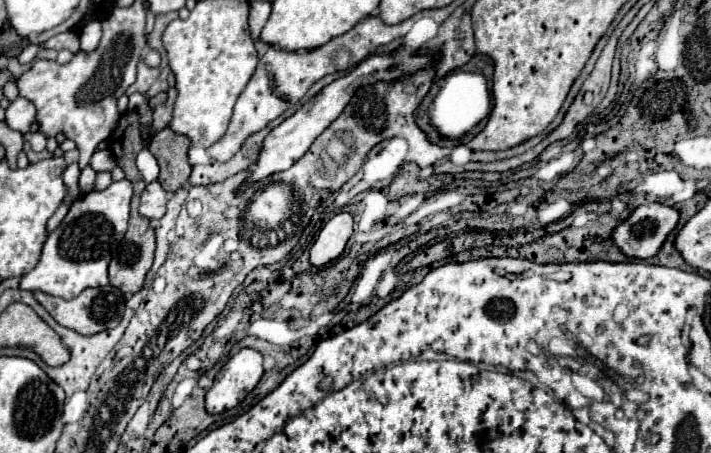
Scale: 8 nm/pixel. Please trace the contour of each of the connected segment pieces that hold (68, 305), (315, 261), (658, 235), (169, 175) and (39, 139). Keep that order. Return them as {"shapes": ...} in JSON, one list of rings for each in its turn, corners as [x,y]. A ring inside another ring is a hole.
{"shapes":[[[[103,286],[103,288],[87,288],[83,290],[79,296],[71,298],[71,300],[63,300],[45,292],[33,292],[35,300],[65,328],[71,328],[79,334],[91,336],[91,334],[99,334],[103,330],[111,330],[115,328],[121,318],[123,318],[123,310],[125,310],[125,298],[121,294],[119,288],[115,286]]],[[[347,212],[335,214],[319,232],[313,248],[311,248],[311,264],[321,268],[327,262],[339,258],[345,250],[345,244],[353,232],[353,218]]],[[[649,202],[637,206],[613,228],[611,240],[627,258],[651,258],[663,246],[667,234],[677,226],[679,212],[667,204]]],[[[169,126],[157,132],[149,144],[149,150],[159,162],[159,182],[167,192],[179,190],[189,174],[191,174],[191,164],[187,158],[187,148],[189,148],[189,138],[183,134],[175,134]]],[[[28,132],[24,134],[23,137],[25,141],[28,141],[29,144],[31,144],[31,148],[33,148],[35,152],[41,152],[41,150],[45,150],[45,135],[41,132]]]]}

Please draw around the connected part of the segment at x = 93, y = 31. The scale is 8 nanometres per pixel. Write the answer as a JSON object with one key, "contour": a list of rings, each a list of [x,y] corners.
{"contour":[[[93,20],[93,22],[89,22],[89,24],[83,28],[83,32],[81,32],[81,50],[83,50],[83,52],[95,50],[97,44],[99,44],[99,40],[101,40],[101,22]]]}

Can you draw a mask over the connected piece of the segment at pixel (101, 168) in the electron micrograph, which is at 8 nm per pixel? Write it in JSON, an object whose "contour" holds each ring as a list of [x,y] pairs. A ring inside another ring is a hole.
{"contour":[[[109,150],[95,152],[89,164],[91,164],[91,168],[93,168],[95,172],[111,172],[111,170],[117,166],[117,162],[115,162],[115,158],[109,154]]]}

